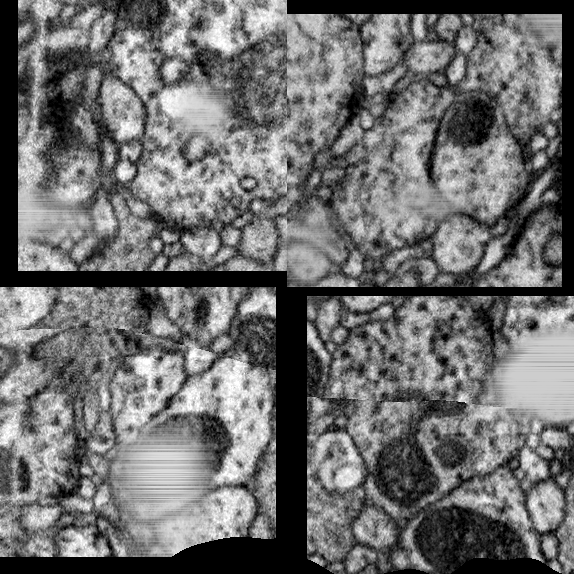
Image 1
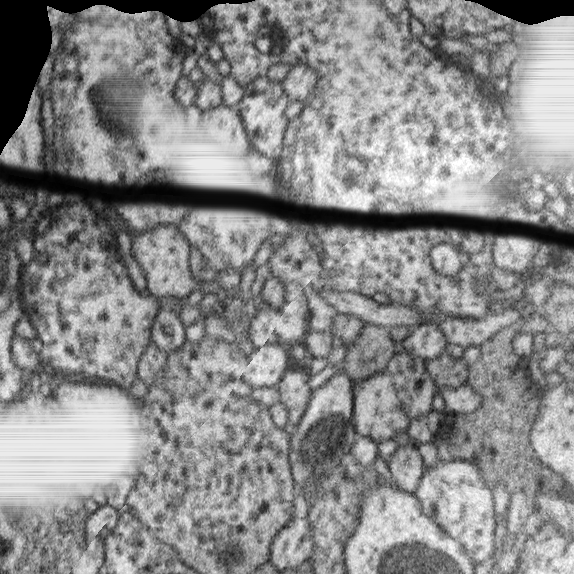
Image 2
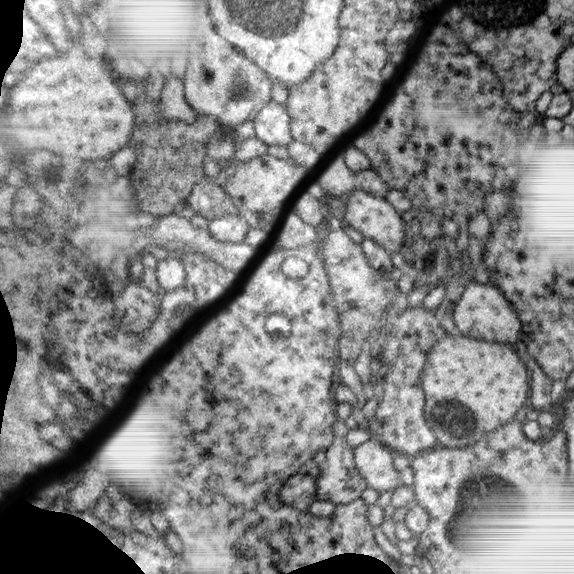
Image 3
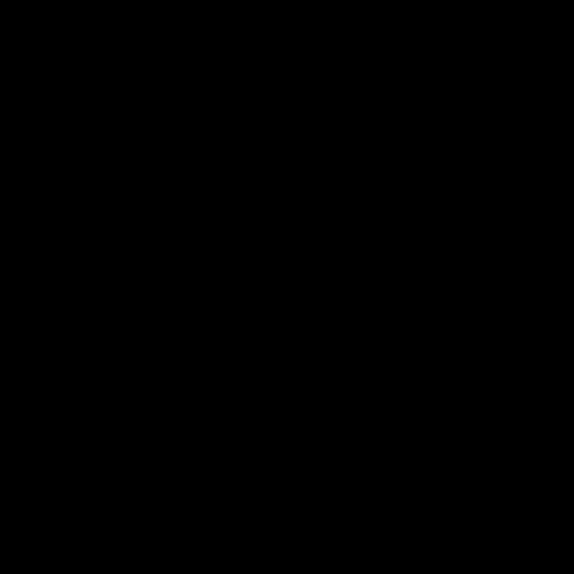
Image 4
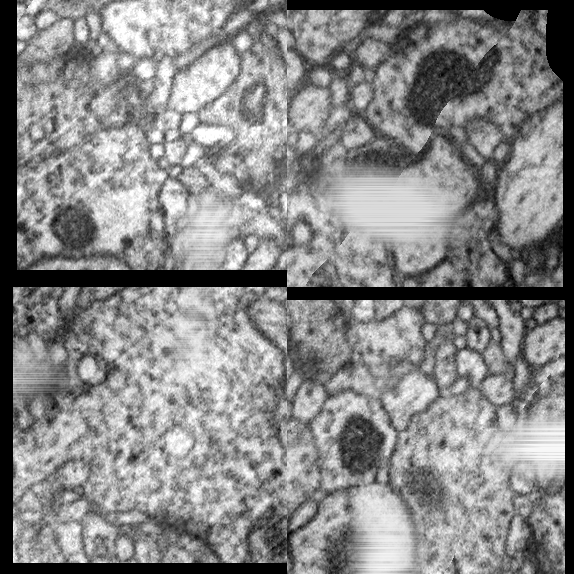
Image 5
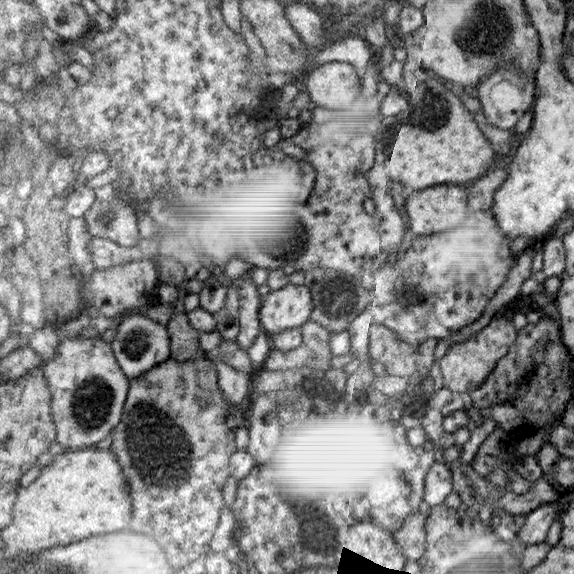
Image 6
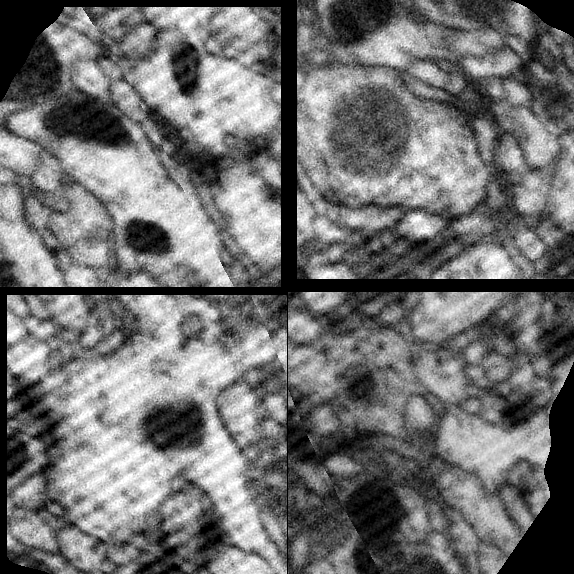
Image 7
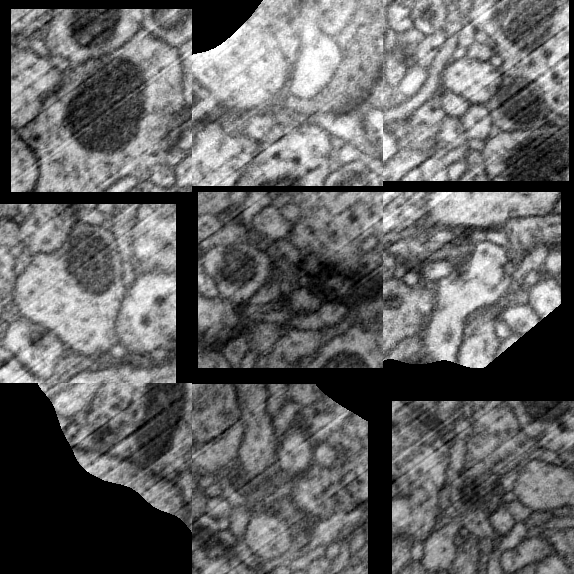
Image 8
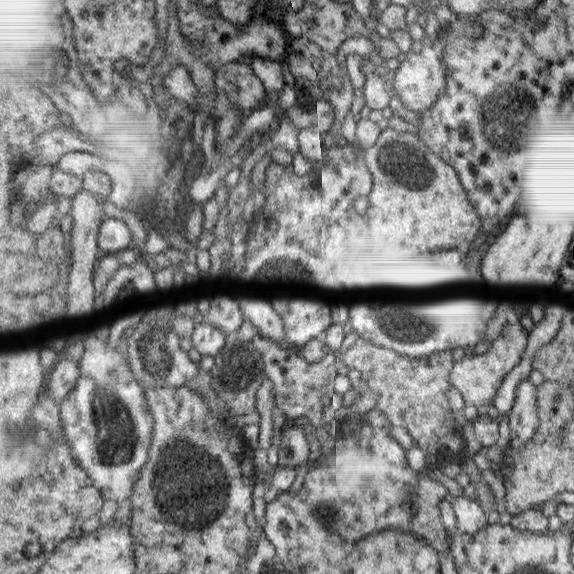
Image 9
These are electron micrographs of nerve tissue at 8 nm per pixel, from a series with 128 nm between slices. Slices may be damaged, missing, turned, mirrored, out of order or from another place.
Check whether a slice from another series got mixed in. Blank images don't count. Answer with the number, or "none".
7

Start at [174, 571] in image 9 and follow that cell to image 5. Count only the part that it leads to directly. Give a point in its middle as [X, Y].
[449, 465]

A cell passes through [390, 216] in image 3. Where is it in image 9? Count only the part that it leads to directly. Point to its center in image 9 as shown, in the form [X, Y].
[308, 316]

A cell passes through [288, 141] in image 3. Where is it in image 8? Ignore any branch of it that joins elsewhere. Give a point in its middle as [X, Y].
[173, 15]

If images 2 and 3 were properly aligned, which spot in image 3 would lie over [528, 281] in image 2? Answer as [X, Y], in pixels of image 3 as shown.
[126, 272]

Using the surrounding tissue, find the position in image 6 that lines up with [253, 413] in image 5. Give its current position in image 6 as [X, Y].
[268, 113]

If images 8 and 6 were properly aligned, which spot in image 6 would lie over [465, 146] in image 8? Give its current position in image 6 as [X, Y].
[325, 363]

